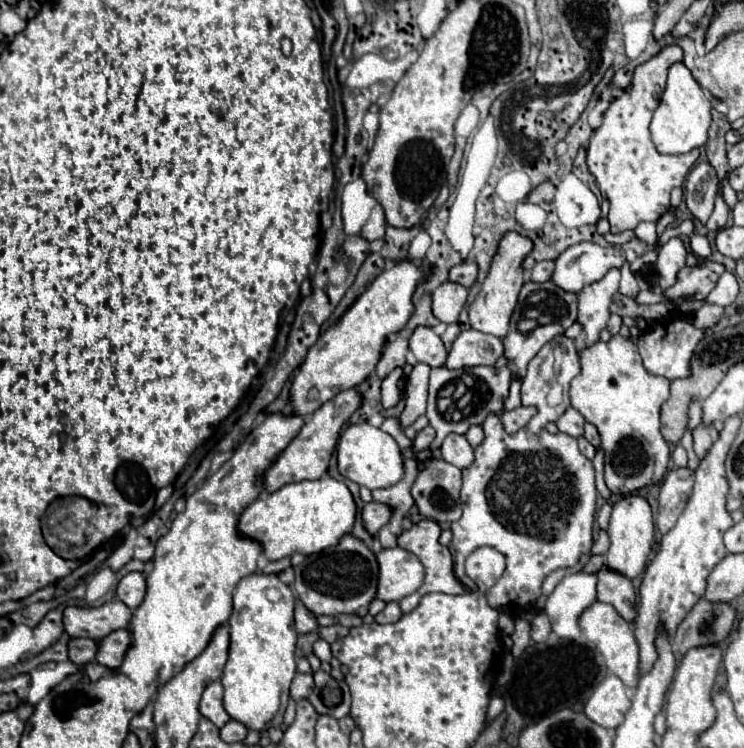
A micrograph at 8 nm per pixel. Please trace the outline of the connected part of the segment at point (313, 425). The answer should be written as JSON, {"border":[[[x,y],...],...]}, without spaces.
{"border":[[[352,387],[352,389],[340,391],[334,399],[326,401],[320,409],[316,409],[310,417],[306,417],[306,423],[300,429],[300,433],[292,439],[292,443],[280,453],[280,457],[268,469],[266,489],[272,493],[272,491],[276,491],[288,483],[294,483],[294,481],[320,479],[328,469],[330,457],[332,457],[338,437],[340,437],[340,429],[352,417],[352,413],[356,409],[360,409],[360,405],[362,405],[362,393],[358,387]]]}

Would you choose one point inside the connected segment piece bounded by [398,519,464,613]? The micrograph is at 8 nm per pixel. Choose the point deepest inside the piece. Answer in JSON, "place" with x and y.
{"place":[421,539]}

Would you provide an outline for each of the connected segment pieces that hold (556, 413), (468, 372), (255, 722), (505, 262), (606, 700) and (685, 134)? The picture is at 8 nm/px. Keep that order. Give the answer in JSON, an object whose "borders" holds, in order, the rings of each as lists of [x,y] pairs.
{"borders":[[[[560,335],[554,337],[548,345],[540,349],[540,353],[528,363],[528,373],[522,379],[522,405],[532,405],[538,413],[528,421],[526,431],[530,435],[538,435],[550,421],[558,421],[558,417],[570,407],[568,401],[568,385],[580,373],[580,359],[574,347],[574,341]]],[[[436,367],[430,373],[430,397],[426,417],[436,431],[436,439],[432,449],[436,449],[446,435],[460,433],[464,435],[470,425],[482,425],[484,419],[494,413],[504,411],[504,401],[508,397],[508,389],[512,383],[512,373],[508,367],[468,367],[450,371],[446,367]]],[[[252,573],[244,577],[234,593],[234,611],[228,619],[230,627],[230,653],[222,673],[224,685],[224,709],[228,715],[250,729],[268,729],[272,719],[274,727],[282,725],[284,709],[288,705],[288,689],[296,675],[296,629],[294,629],[294,593],[292,587],[282,583],[276,575]]],[[[506,233],[504,239],[500,241],[500,249],[492,261],[492,267],[490,267],[490,273],[476,297],[476,301],[470,305],[468,313],[470,313],[470,325],[482,333],[488,333],[488,335],[494,335],[494,337],[500,337],[504,339],[506,333],[508,333],[508,323],[510,323],[510,315],[516,307],[516,301],[518,301],[518,293],[522,289],[522,275],[524,275],[524,269],[522,269],[522,259],[524,255],[528,255],[532,251],[532,241],[528,241],[528,237],[522,237],[518,233]]],[[[610,675],[606,677],[586,701],[584,713],[588,719],[602,727],[618,727],[630,709],[630,699],[626,695],[624,683]]],[[[676,63],[668,71],[668,83],[662,93],[660,105],[654,111],[650,133],[656,149],[664,155],[684,155],[692,149],[704,147],[708,141],[708,129],[712,123],[712,105],[710,99],[704,97],[702,87],[684,67],[684,63]]]]}

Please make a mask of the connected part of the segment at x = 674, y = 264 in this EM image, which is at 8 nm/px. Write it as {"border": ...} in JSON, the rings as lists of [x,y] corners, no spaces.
{"border":[[[674,237],[666,245],[662,245],[662,249],[658,253],[658,261],[656,261],[660,289],[668,289],[676,283],[678,271],[686,265],[686,255],[688,255],[688,251],[678,237]]]}

